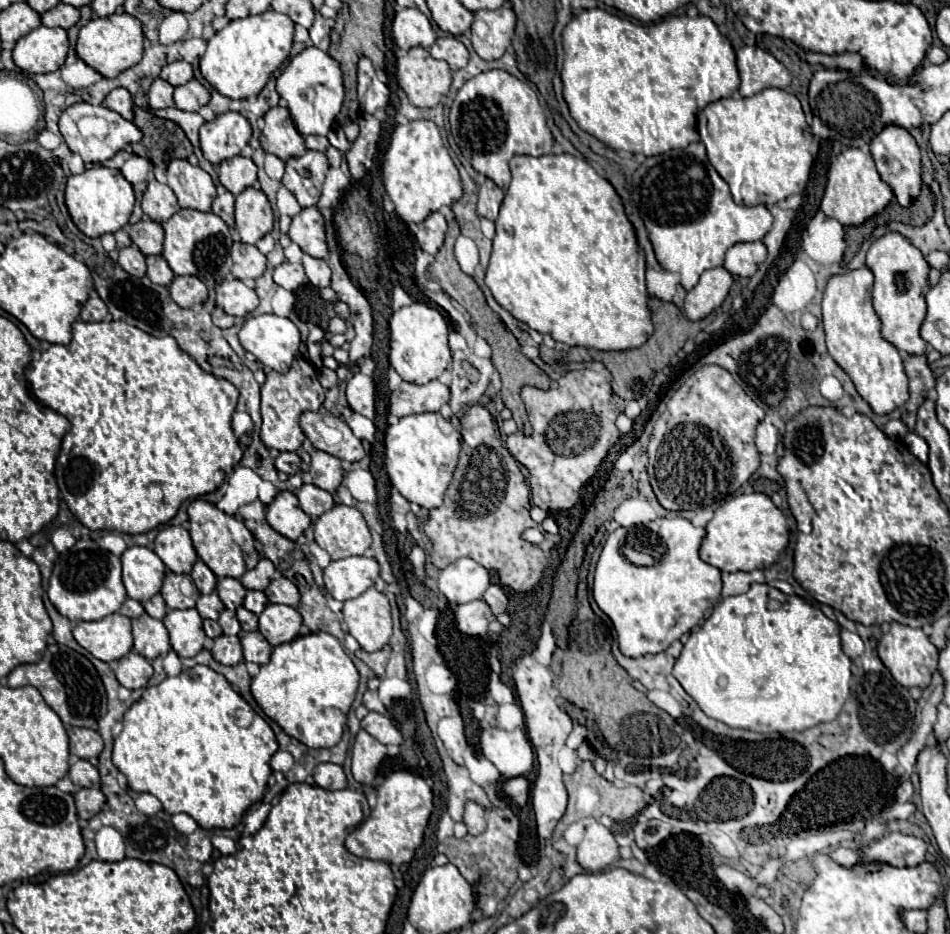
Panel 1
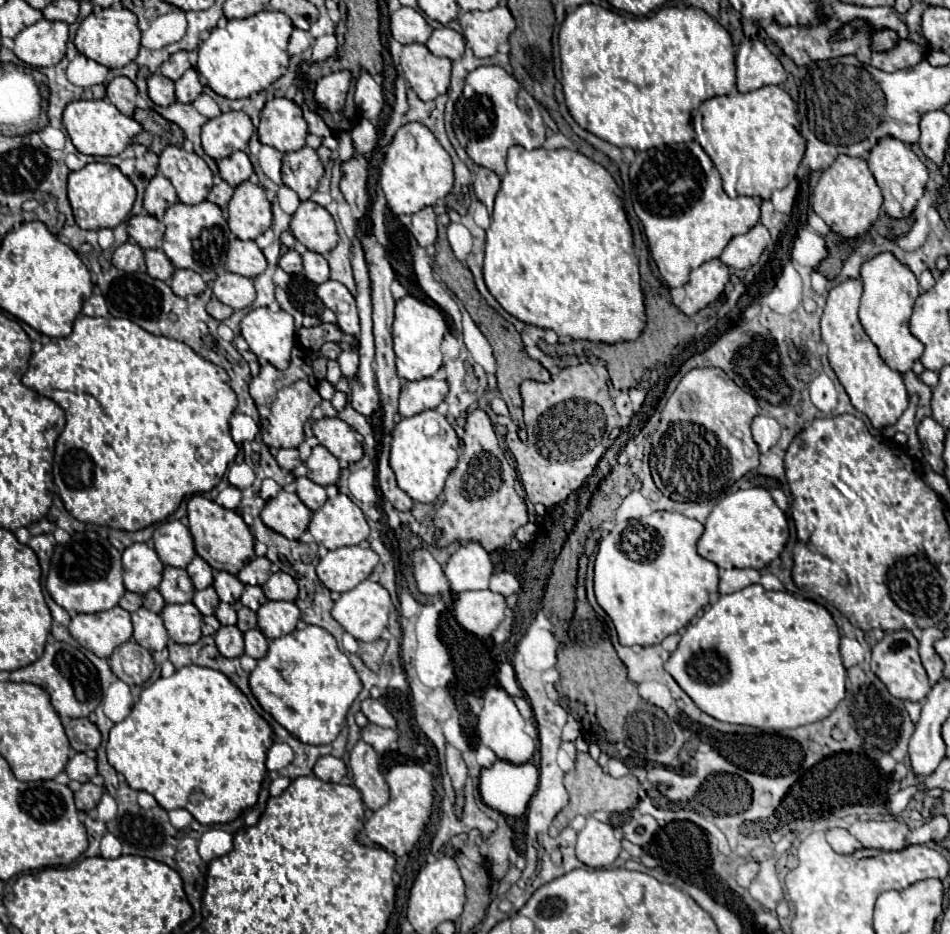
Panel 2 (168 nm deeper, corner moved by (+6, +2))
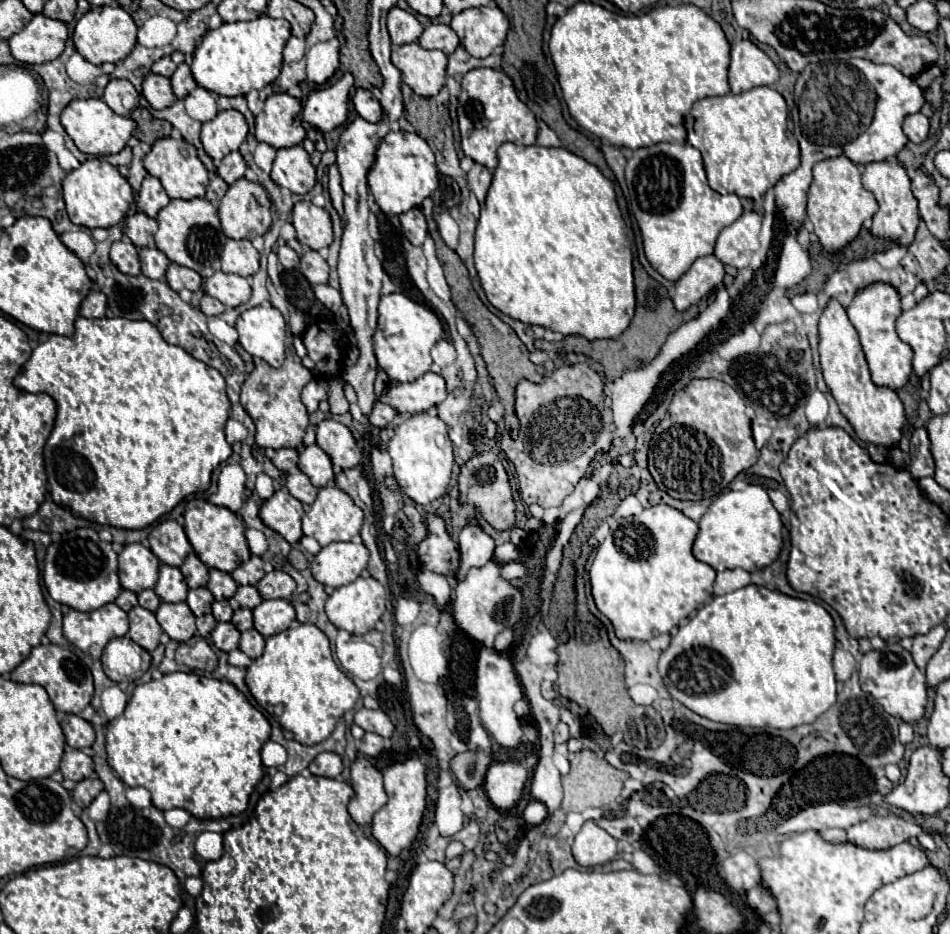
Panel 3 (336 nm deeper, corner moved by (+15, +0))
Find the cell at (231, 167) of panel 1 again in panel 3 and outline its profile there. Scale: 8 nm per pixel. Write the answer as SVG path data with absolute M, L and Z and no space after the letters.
M232 151L230 155L226 155L220 165L218 165L218 175L228 183L232 185L234 181L238 181L240 177L244 177L244 171L246 171L246 163L240 155L240 151Z

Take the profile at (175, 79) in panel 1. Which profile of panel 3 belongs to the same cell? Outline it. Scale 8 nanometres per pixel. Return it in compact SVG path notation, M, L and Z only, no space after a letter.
M174 51L174 53L170 53L170 55L164 55L160 61L156 61L156 63L152 65L152 73L162 75L162 77L170 77L182 61L184 61L184 55L182 55L180 51Z

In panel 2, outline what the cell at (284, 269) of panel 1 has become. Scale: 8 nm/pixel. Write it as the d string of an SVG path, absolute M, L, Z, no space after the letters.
M289 249L281 259L279 259L279 265L287 271L287 273L303 273L303 259L301 255L295 251L295 249Z

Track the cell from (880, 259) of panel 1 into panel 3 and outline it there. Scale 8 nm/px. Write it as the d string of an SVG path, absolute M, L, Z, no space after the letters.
M870 283L864 289L858 289L848 311L848 319L856 327L860 335L860 343L866 355L866 361L870 365L870 375L876 385L884 385L890 389L900 389L908 383L908 377L912 373L912 347L904 343L896 329L894 323L902 313L900 305L900 293L894 285L888 283Z

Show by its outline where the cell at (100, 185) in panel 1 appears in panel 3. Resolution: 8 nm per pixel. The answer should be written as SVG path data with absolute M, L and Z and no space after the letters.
M88 159L78 169L70 171L62 181L62 191L64 191L64 201L66 201L66 211L70 221L78 227L88 227L88 229L94 227L108 229L120 223L130 203L134 201L134 193L128 181L118 173L116 167L100 159Z

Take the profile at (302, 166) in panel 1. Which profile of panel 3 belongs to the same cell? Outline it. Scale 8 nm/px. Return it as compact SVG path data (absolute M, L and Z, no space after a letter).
M302 145L278 149L274 167L270 173L272 181L296 195L306 195L316 183L316 169L310 163L310 155Z

